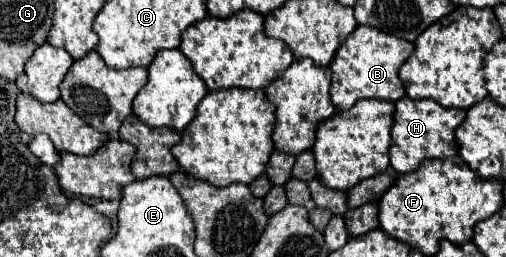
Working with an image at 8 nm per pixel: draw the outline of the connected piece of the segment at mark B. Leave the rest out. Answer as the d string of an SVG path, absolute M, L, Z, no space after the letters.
M358 25L346 41L336 51L330 71L332 71L332 87L330 99L338 111L350 109L358 99L384 99L396 101L406 95L404 83L398 77L400 65L412 55L414 45L406 39L398 39L394 35L382 33L368 25Z

